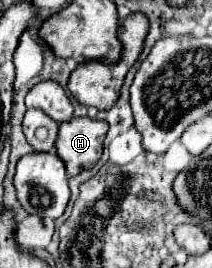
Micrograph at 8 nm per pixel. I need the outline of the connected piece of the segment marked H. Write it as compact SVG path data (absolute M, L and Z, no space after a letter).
M70 119L60 125L56 151L66 165L70 177L88 171L96 165L102 155L104 137L108 133L108 123L98 119Z

